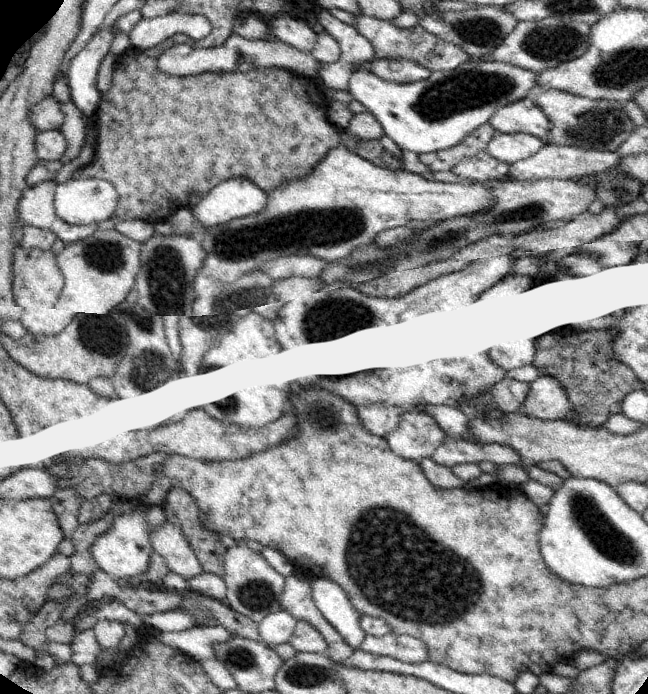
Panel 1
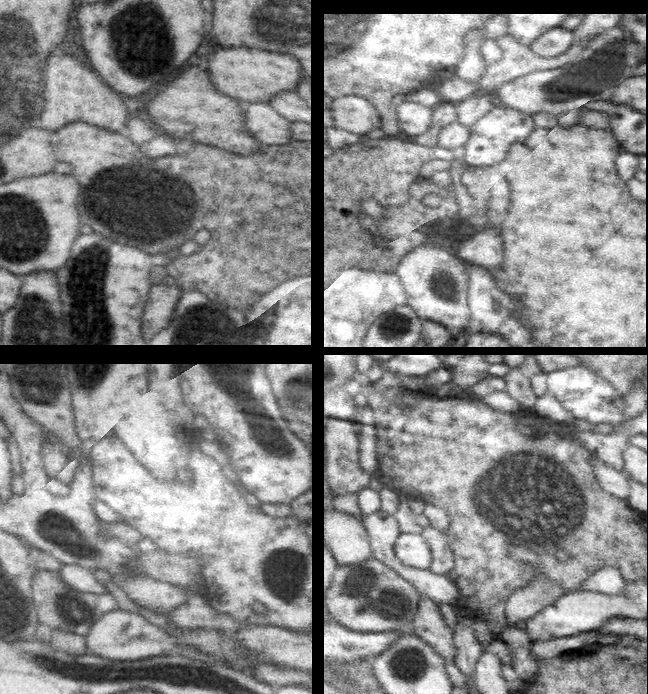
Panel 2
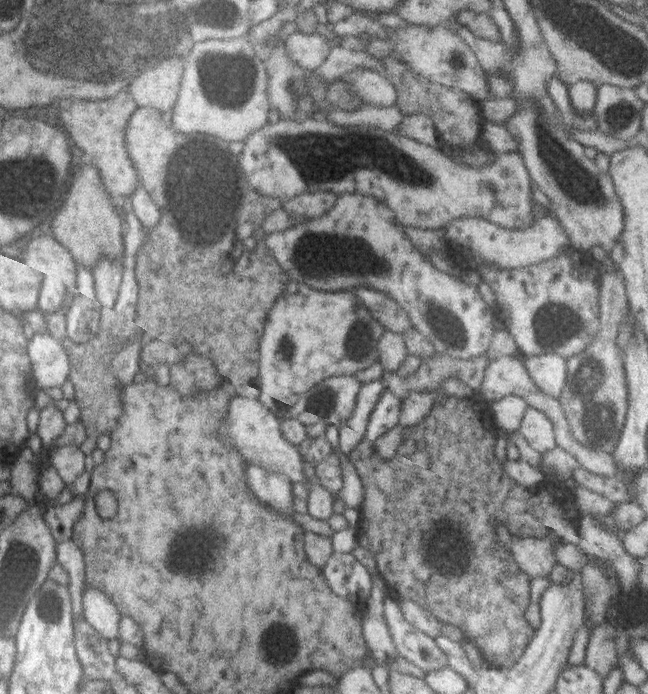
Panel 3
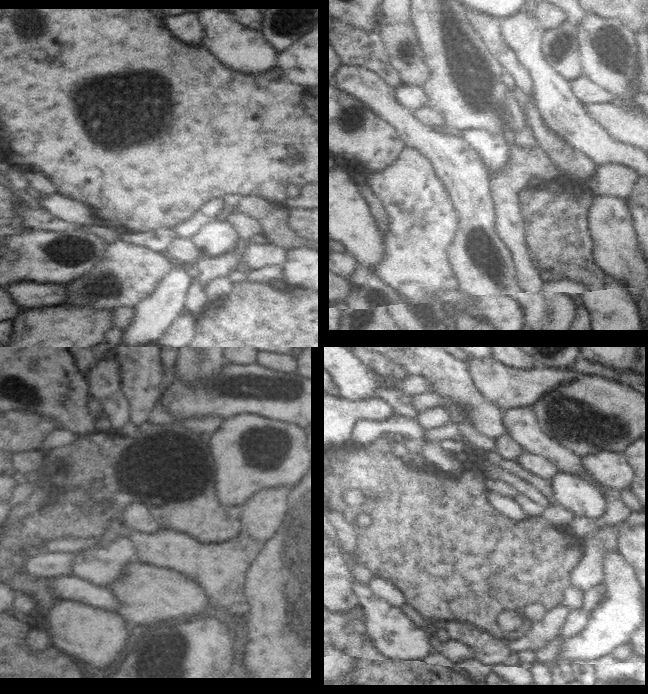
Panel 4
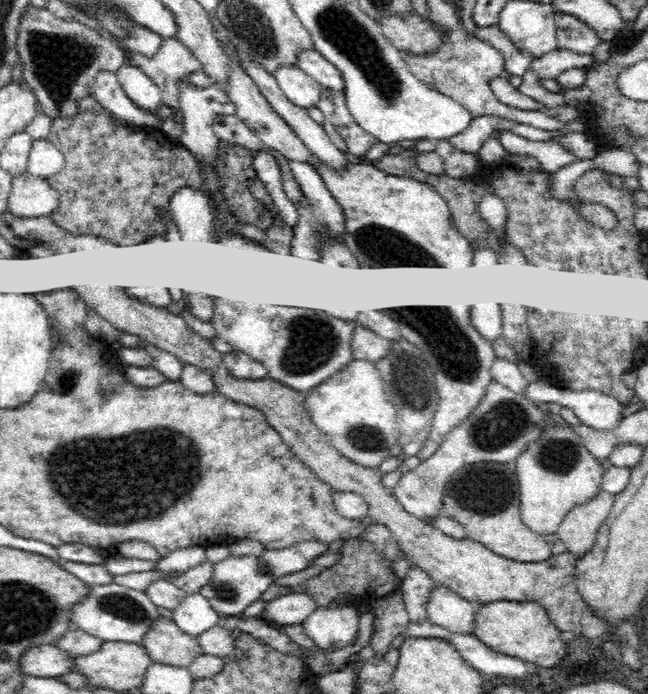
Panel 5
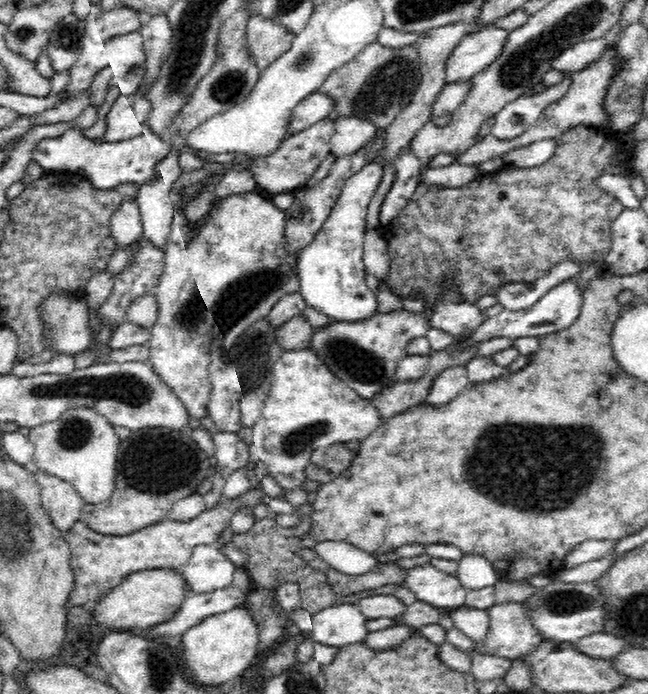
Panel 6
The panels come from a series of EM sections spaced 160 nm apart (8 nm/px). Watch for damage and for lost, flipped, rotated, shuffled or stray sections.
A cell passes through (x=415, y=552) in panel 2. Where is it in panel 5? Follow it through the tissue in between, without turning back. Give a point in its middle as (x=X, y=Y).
(x=324, y=215)

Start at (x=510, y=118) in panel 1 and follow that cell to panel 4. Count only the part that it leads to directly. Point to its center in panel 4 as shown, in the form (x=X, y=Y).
(x=482, y=262)

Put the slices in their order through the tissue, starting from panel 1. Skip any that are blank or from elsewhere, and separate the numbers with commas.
1, 5, 6, 4, 3, 2

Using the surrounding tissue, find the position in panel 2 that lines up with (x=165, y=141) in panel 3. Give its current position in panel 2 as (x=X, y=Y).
(x=90, y=173)

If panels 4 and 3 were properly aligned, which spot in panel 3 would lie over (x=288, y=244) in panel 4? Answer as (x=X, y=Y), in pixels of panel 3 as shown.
(x=70, y=378)

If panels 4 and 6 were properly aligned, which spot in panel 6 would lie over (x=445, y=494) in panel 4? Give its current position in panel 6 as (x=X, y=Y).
(x=509, y=172)

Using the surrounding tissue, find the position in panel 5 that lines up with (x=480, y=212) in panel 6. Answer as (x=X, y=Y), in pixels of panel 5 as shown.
(x=173, y=174)

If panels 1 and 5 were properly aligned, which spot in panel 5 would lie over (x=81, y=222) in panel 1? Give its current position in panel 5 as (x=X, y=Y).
(x=588, y=436)

